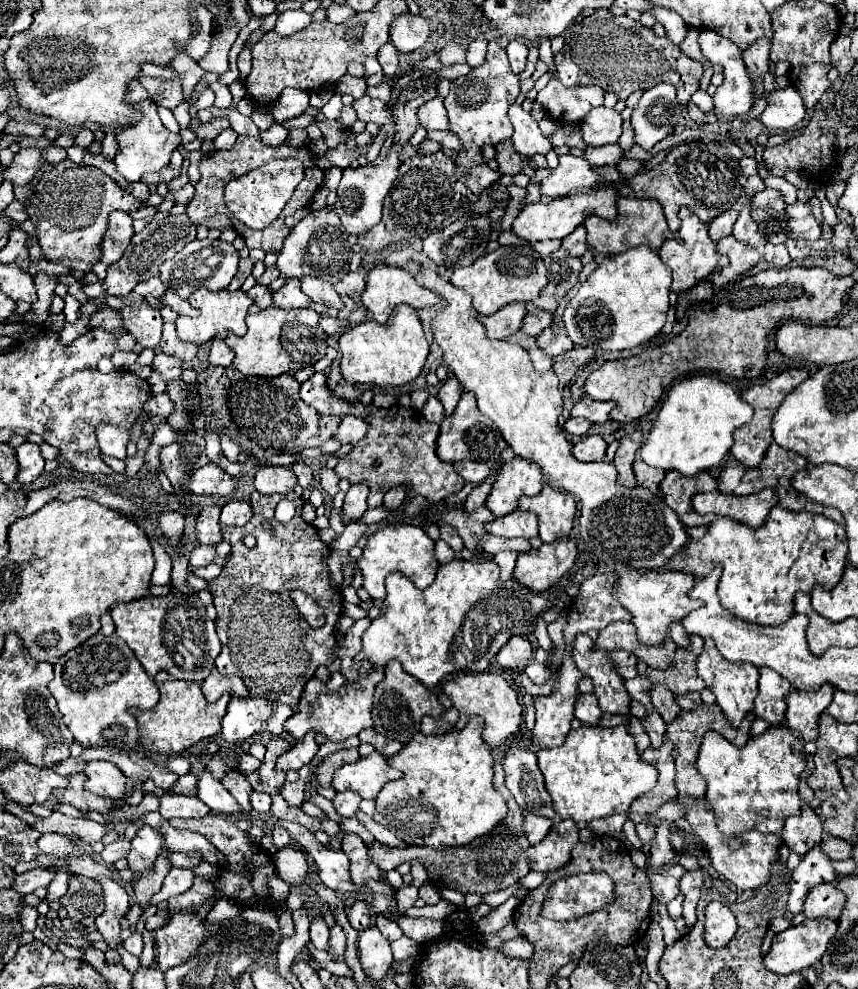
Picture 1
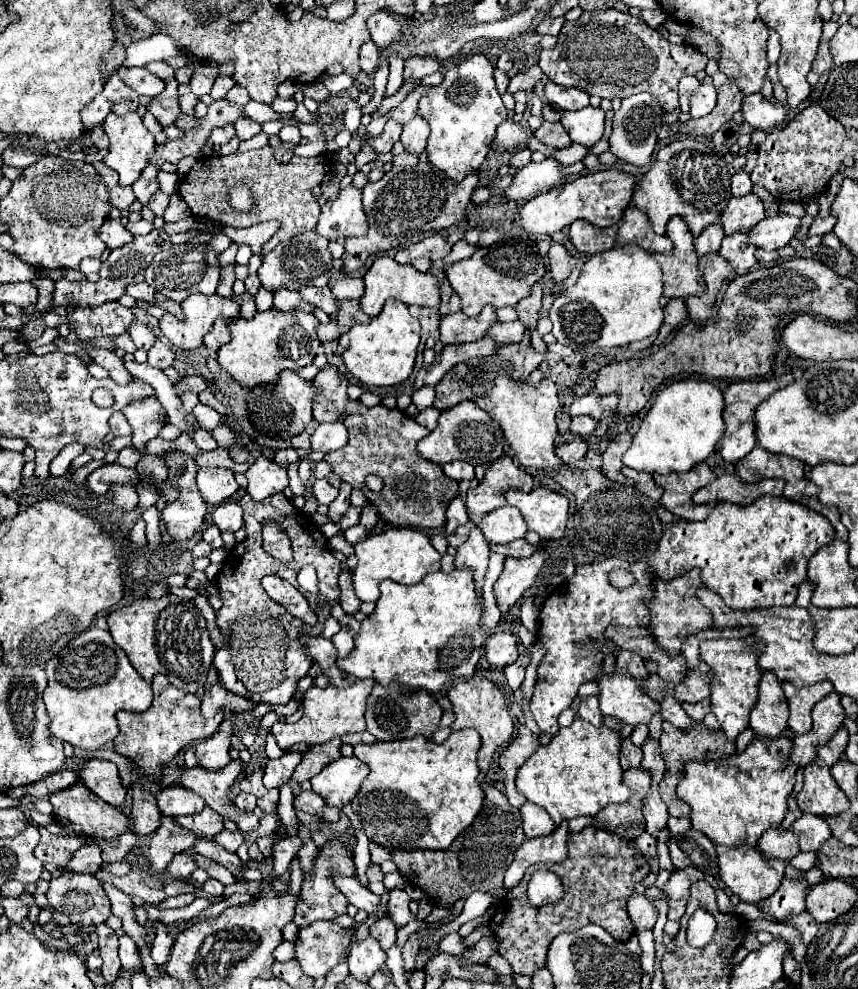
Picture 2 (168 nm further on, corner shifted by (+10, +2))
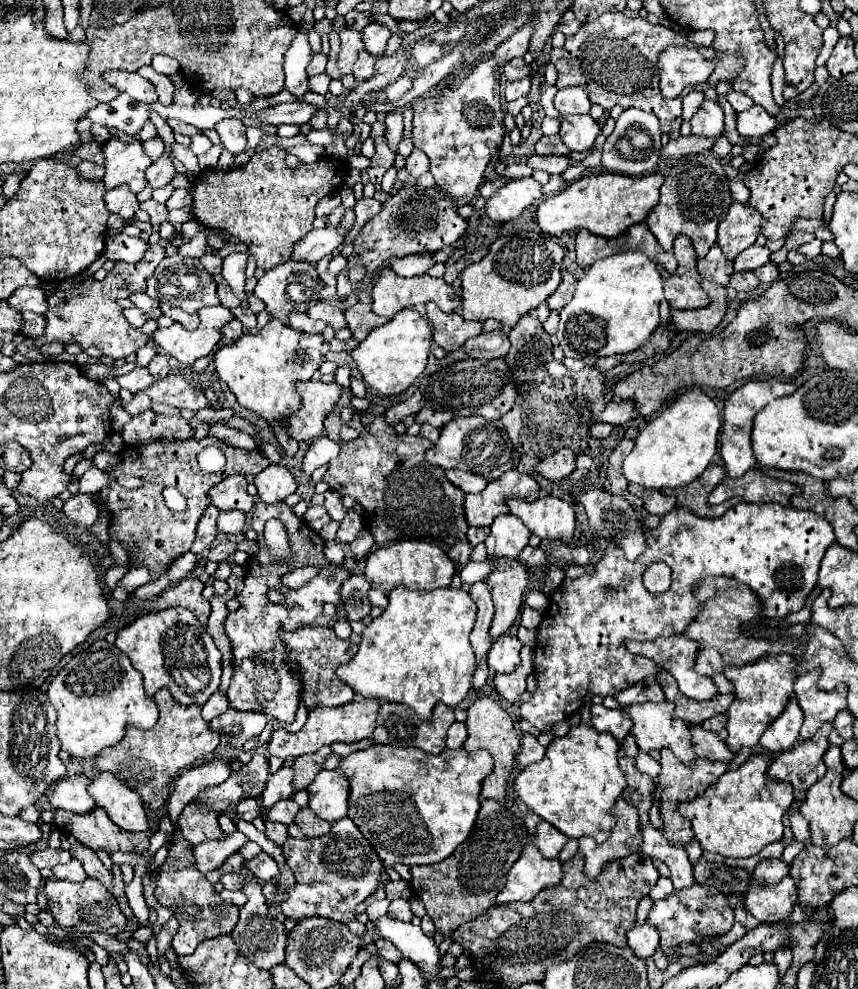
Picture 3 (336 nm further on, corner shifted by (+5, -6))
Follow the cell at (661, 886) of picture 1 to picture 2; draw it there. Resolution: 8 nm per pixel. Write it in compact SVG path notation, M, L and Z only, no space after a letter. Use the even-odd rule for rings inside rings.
M634 894L628 900L628 914L630 914L630 920L632 920L636 932L652 930L656 918L658 918L658 910L654 908L652 898L646 898L644 894Z

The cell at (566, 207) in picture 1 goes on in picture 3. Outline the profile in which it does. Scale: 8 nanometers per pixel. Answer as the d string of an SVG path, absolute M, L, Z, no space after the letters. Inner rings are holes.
M611 172L599 176L585 176L573 182L563 192L541 202L537 208L537 224L549 236L561 236L563 232L585 228L591 234L603 238L615 238L629 226L639 224L647 218L649 210L659 202L661 184L663 184L661 174L649 174L641 178Z

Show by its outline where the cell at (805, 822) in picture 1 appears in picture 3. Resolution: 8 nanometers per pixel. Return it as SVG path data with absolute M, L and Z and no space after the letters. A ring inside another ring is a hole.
M765 858L757 864L753 876L759 884L777 884L783 876L789 874L789 864L781 858Z

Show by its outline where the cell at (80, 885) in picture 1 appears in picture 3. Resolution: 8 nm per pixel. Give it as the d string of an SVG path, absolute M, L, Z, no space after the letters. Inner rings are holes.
M87 878L85 882L61 882L61 880L49 880L45 884L45 896L49 900L49 912L53 914L55 922L65 926L65 928L73 928L79 922L85 924L99 924L99 928L109 930L109 928L123 928L127 924L125 914L121 912L117 900L113 898L111 892L107 892L97 880Z

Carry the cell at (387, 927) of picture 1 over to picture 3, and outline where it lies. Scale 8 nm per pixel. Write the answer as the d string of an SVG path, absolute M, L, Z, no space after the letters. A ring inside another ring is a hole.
M377 938L377 940L375 940L375 946L377 946L377 954L383 956L385 960L395 962L395 964L401 960L401 952L397 952L397 948L395 948L389 940L385 940L385 938Z

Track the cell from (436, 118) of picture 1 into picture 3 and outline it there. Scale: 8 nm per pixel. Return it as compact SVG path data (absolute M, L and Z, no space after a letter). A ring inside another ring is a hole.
M413 150L409 156L407 156L407 172L411 174L411 176L415 176L415 178L419 178L421 174L425 174L427 170L429 170L429 160L427 160L427 156L425 156L425 152L421 152L421 150Z

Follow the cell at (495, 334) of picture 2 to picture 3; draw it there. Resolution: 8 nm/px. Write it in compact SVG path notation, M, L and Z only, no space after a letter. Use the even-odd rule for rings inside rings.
M487 332L487 334L481 334L477 338L471 338L463 344L463 350L477 358L477 360L493 360L493 358L505 358L507 352L509 352L511 344L509 344L509 338L505 332Z

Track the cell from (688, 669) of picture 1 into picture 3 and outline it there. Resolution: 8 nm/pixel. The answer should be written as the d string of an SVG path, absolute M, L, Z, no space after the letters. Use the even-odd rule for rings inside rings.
M717 694L715 698L703 702L679 696L679 700L675 700L675 716L689 724L701 724L707 718L725 712L731 702L733 702L733 694Z

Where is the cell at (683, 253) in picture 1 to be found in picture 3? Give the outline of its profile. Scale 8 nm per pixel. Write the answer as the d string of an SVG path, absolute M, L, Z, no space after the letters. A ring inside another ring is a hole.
M679 234L675 238L673 254L679 262L679 268L665 280L665 300L671 304L671 308L679 310L707 306L709 296L701 288L701 276L697 272L697 256L691 246L691 240L685 234Z

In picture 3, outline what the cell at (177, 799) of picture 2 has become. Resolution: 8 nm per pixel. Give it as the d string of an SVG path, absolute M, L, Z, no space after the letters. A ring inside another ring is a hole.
M257 752L253 754L249 764L241 766L241 770L231 772L229 780L199 792L199 796L191 802L191 806L223 814L231 804L237 804L243 798L261 796L267 776L269 776L269 764L265 756Z

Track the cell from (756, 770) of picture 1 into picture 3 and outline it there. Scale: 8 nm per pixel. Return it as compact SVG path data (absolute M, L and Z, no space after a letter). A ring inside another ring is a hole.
M753 754L737 770L725 772L697 800L681 802L679 812L691 820L695 838L703 850L731 858L749 858L759 854L767 844L783 838L783 814L795 800L791 784L773 780L767 774L773 758Z

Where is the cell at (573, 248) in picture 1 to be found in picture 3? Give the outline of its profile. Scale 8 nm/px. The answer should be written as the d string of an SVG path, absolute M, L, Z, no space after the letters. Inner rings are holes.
M563 268L561 276L563 276L563 280L561 280L559 288L547 298L547 304L551 310L561 310L573 298L573 292L575 292L575 282L577 282L575 274L571 274L569 270Z

